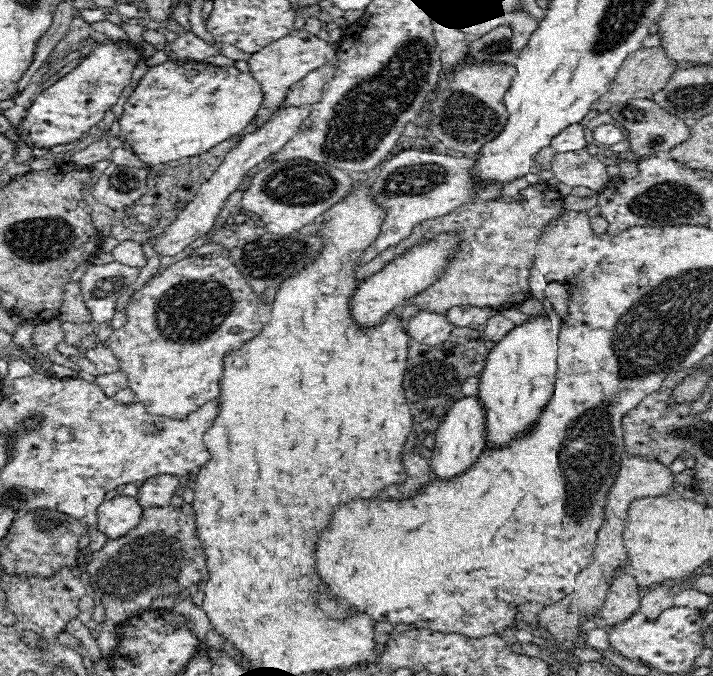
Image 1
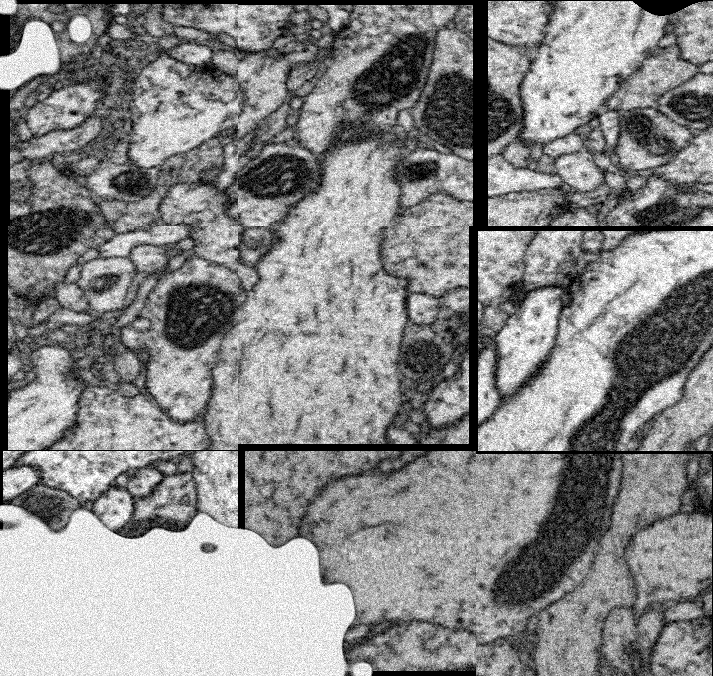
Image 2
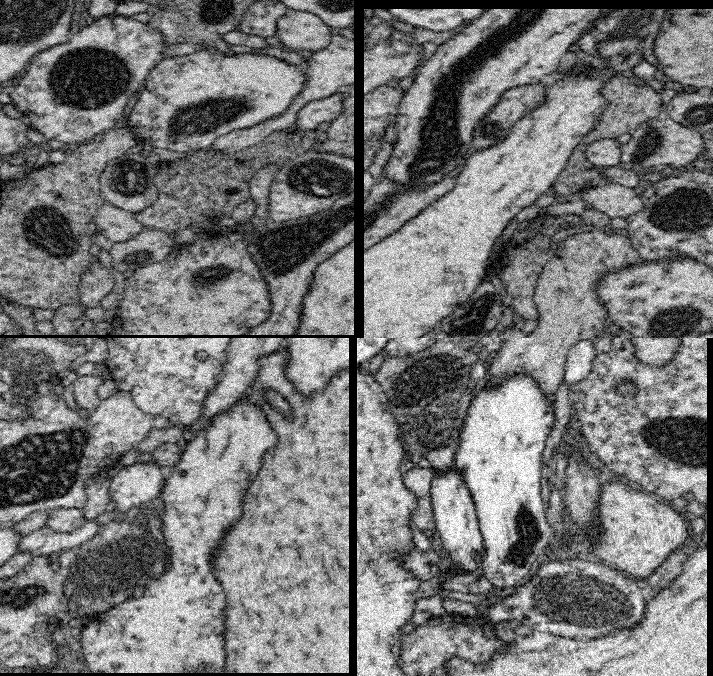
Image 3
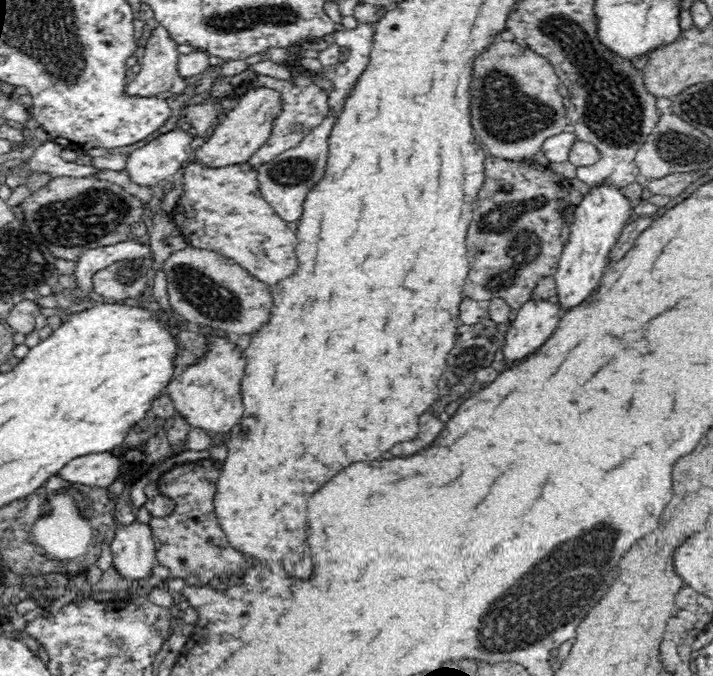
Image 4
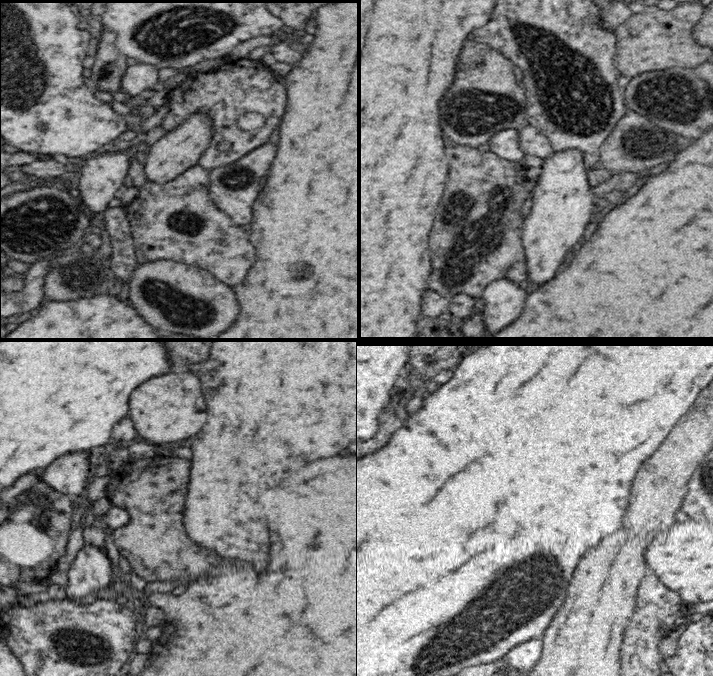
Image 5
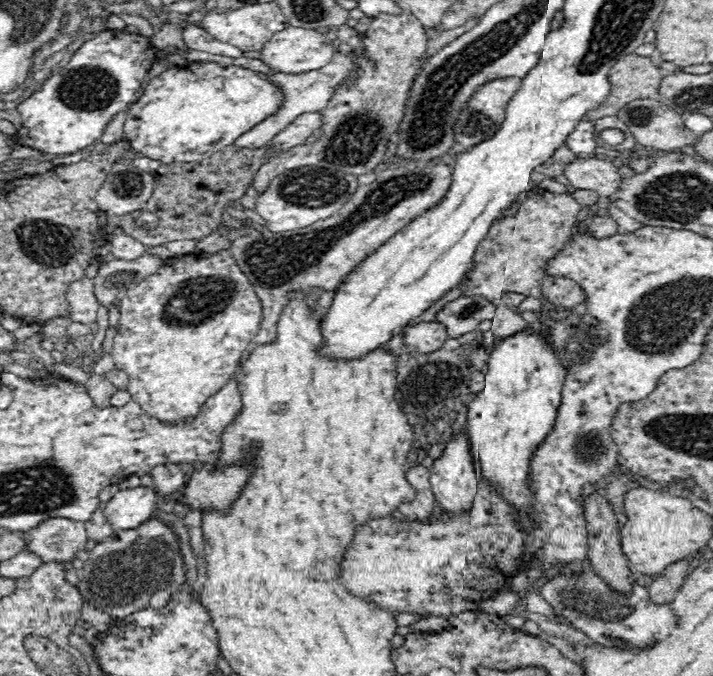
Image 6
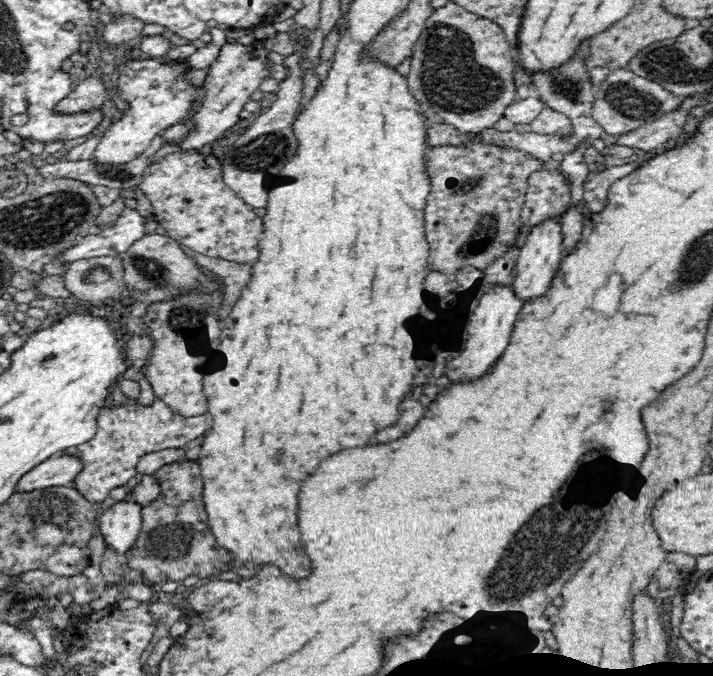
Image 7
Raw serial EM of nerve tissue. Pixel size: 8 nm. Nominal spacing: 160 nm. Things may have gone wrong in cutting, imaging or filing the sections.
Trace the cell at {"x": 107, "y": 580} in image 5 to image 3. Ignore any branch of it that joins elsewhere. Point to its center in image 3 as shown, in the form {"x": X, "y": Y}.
{"x": 138, "y": 484}

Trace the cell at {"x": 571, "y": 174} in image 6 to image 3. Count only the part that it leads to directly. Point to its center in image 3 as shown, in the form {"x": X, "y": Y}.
{"x": 614, "y": 200}

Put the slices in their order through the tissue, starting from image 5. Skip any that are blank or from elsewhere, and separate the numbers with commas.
5, 4, 7, 2, 1, 6, 3

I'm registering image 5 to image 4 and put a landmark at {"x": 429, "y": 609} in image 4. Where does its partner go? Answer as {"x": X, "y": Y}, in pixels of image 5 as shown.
{"x": 394, "y": 615}

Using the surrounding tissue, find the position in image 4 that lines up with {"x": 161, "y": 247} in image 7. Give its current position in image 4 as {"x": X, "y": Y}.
{"x": 198, "y": 256}

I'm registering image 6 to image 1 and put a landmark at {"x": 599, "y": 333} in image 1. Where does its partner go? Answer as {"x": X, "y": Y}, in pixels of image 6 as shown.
{"x": 601, "y": 332}

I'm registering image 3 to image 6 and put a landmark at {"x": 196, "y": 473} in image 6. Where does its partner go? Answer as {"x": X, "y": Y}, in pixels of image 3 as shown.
{"x": 189, "y": 462}

